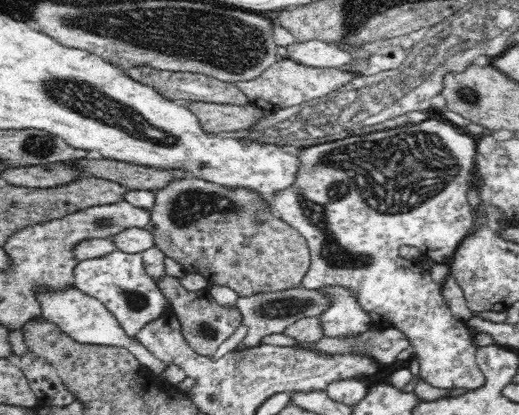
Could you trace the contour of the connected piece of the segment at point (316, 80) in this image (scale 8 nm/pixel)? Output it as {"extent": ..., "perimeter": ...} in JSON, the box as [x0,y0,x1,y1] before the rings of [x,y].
{"extent":[236,57,362,113],"perimeter":[[[285,57],[272,64],[263,71],[255,80],[239,81],[236,85],[249,97],[251,104],[263,108],[265,113],[277,109],[289,108],[307,101],[321,99],[333,91],[342,89],[360,76],[362,71],[345,71],[339,68],[317,68],[299,64],[297,61]]]}

